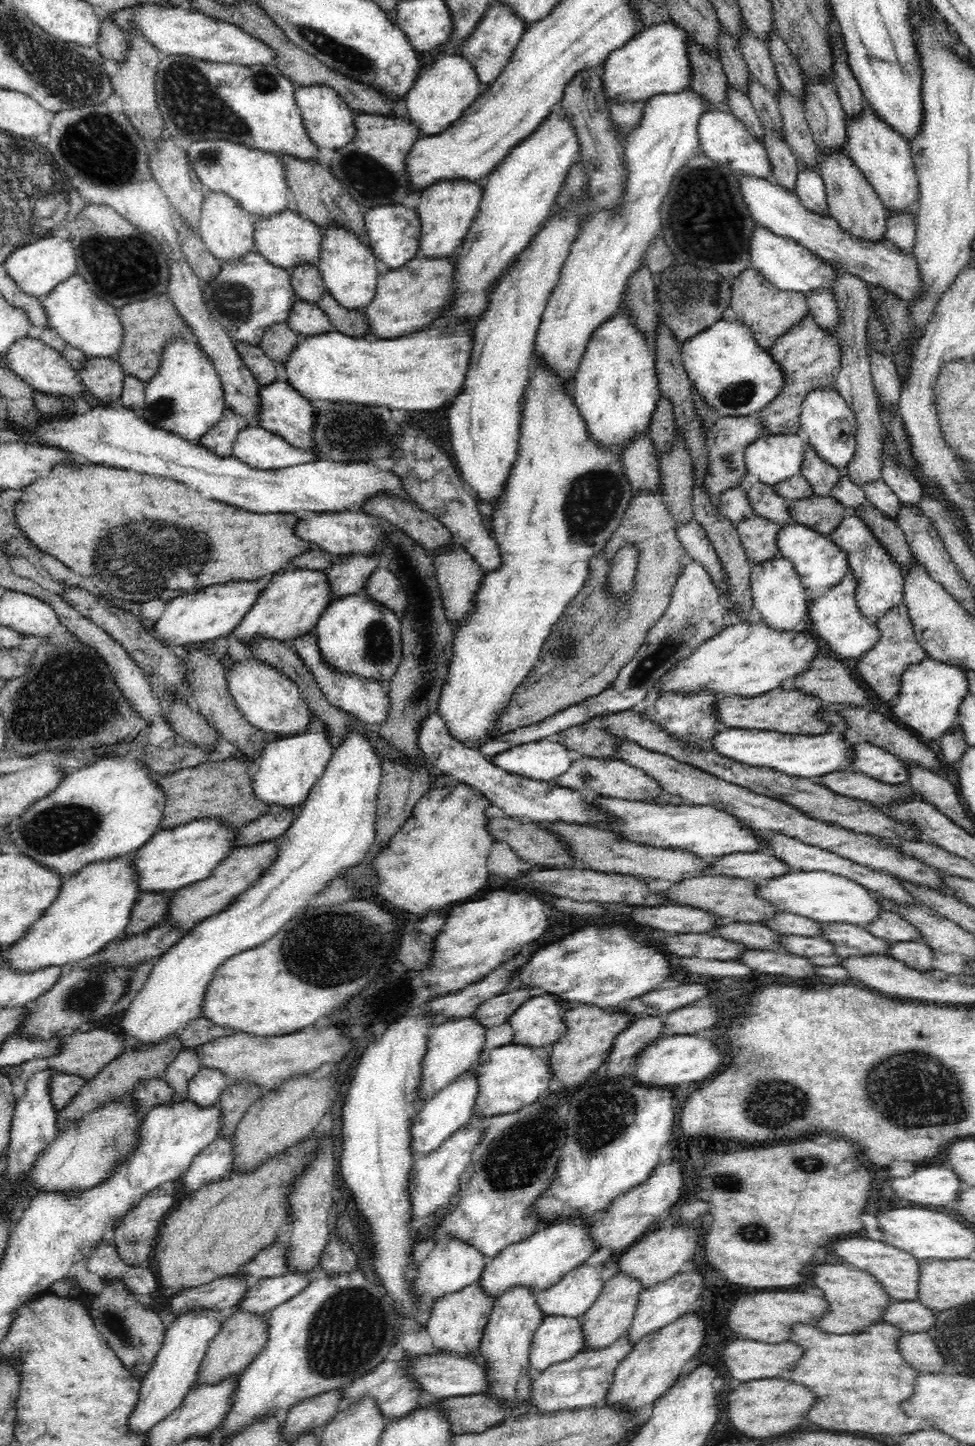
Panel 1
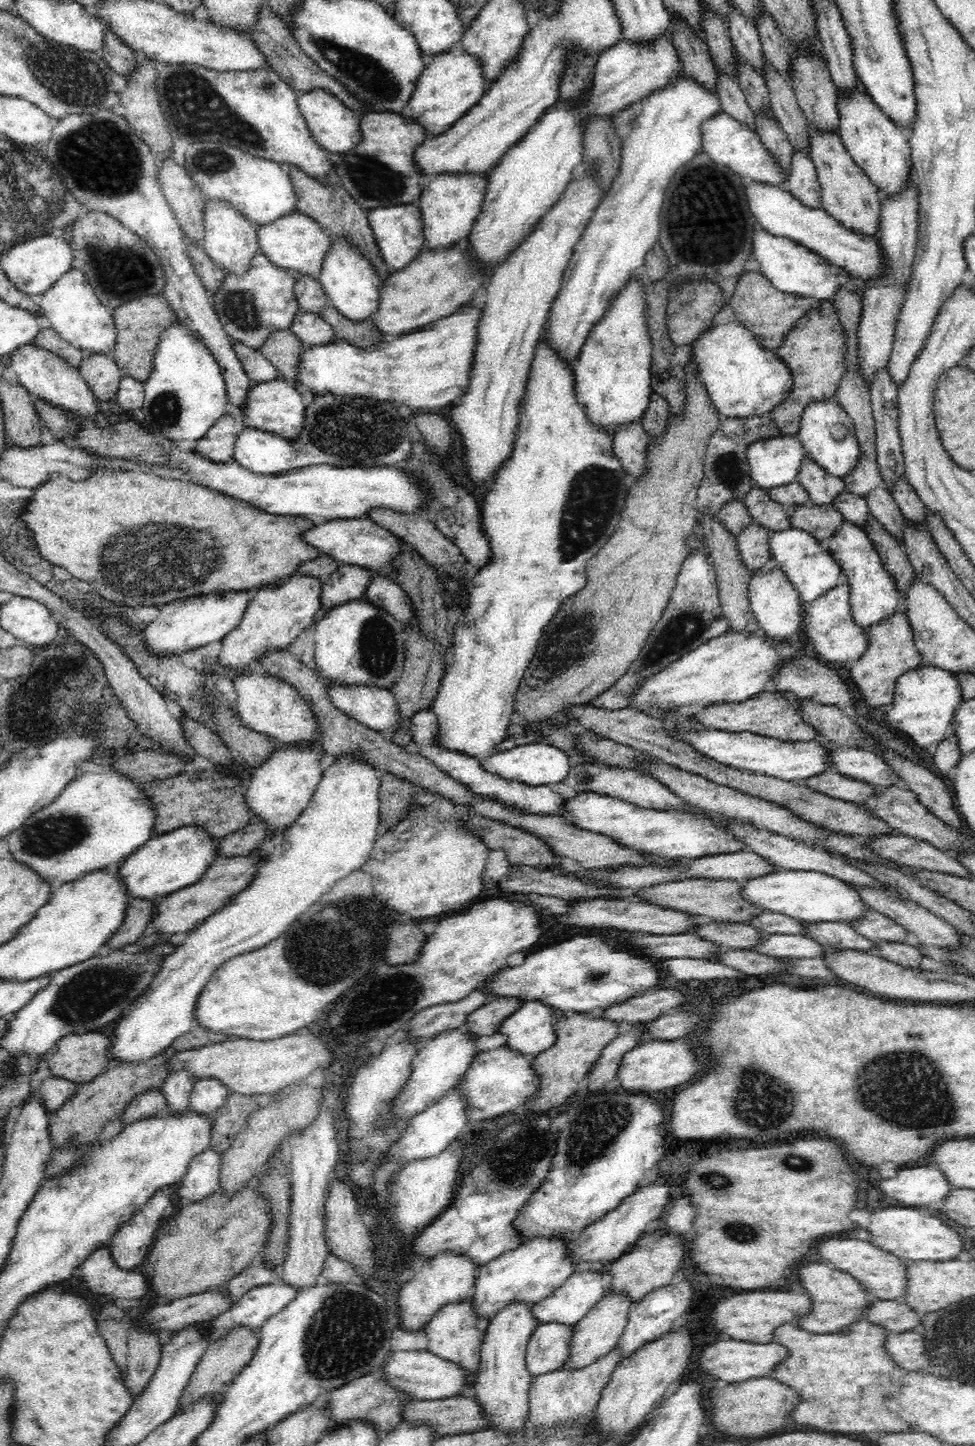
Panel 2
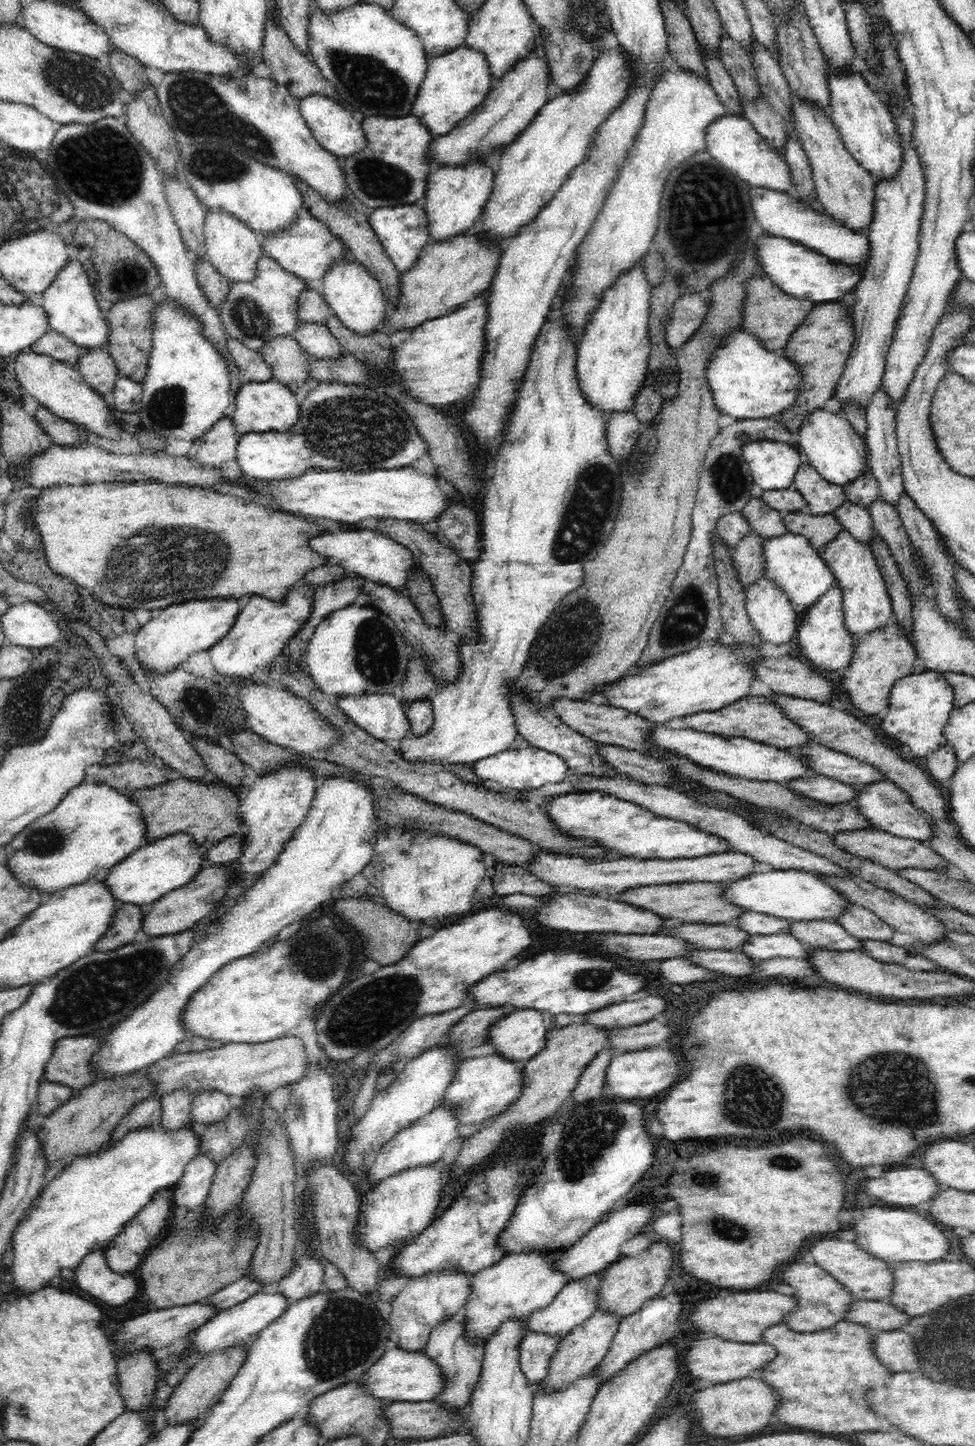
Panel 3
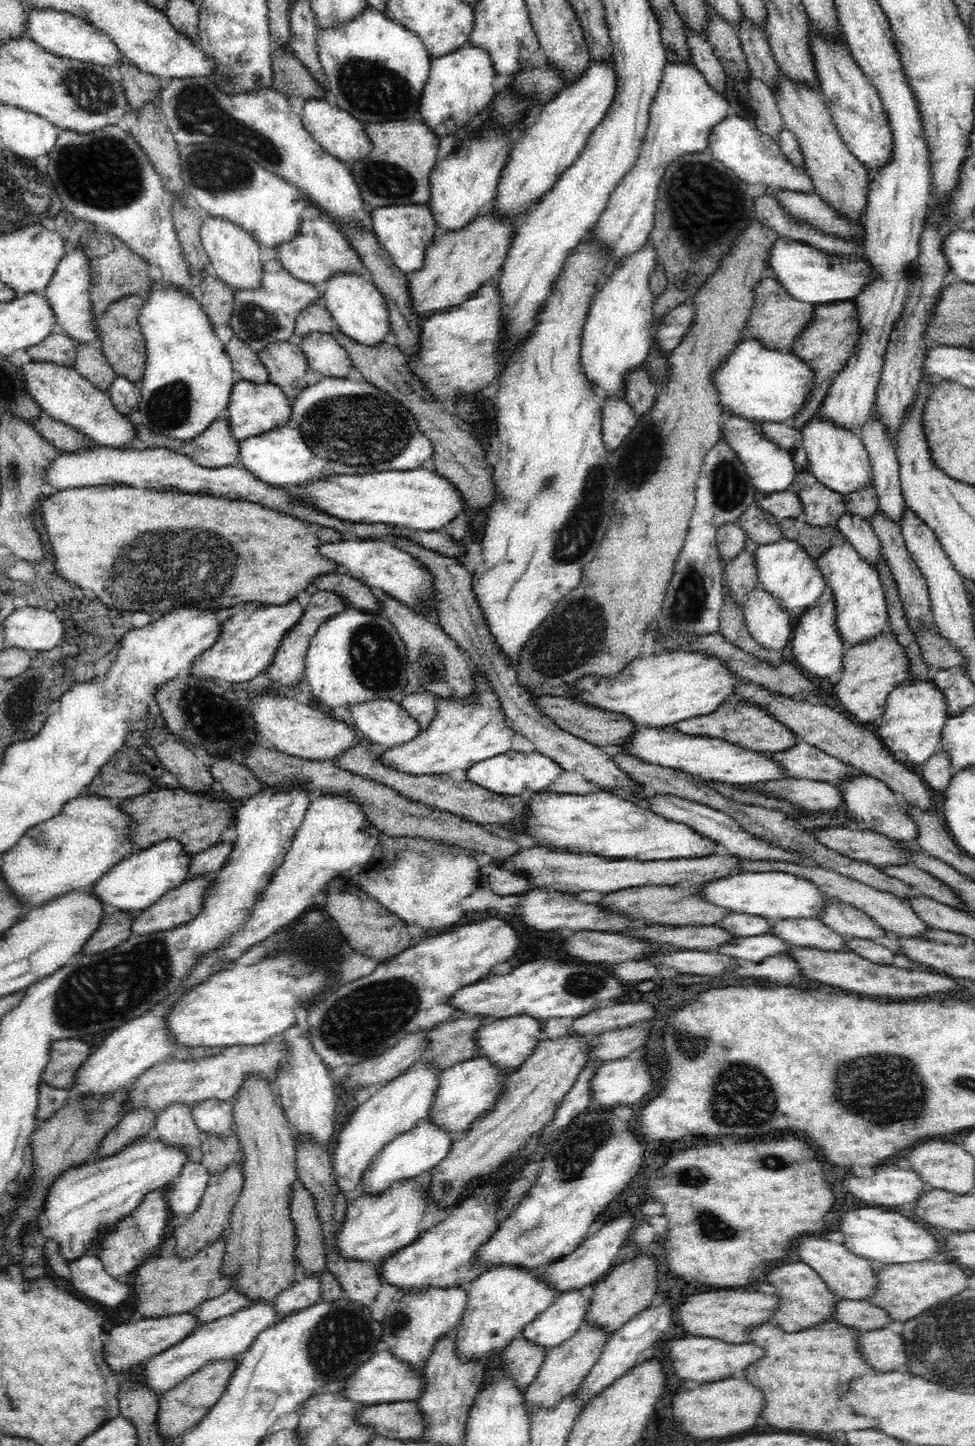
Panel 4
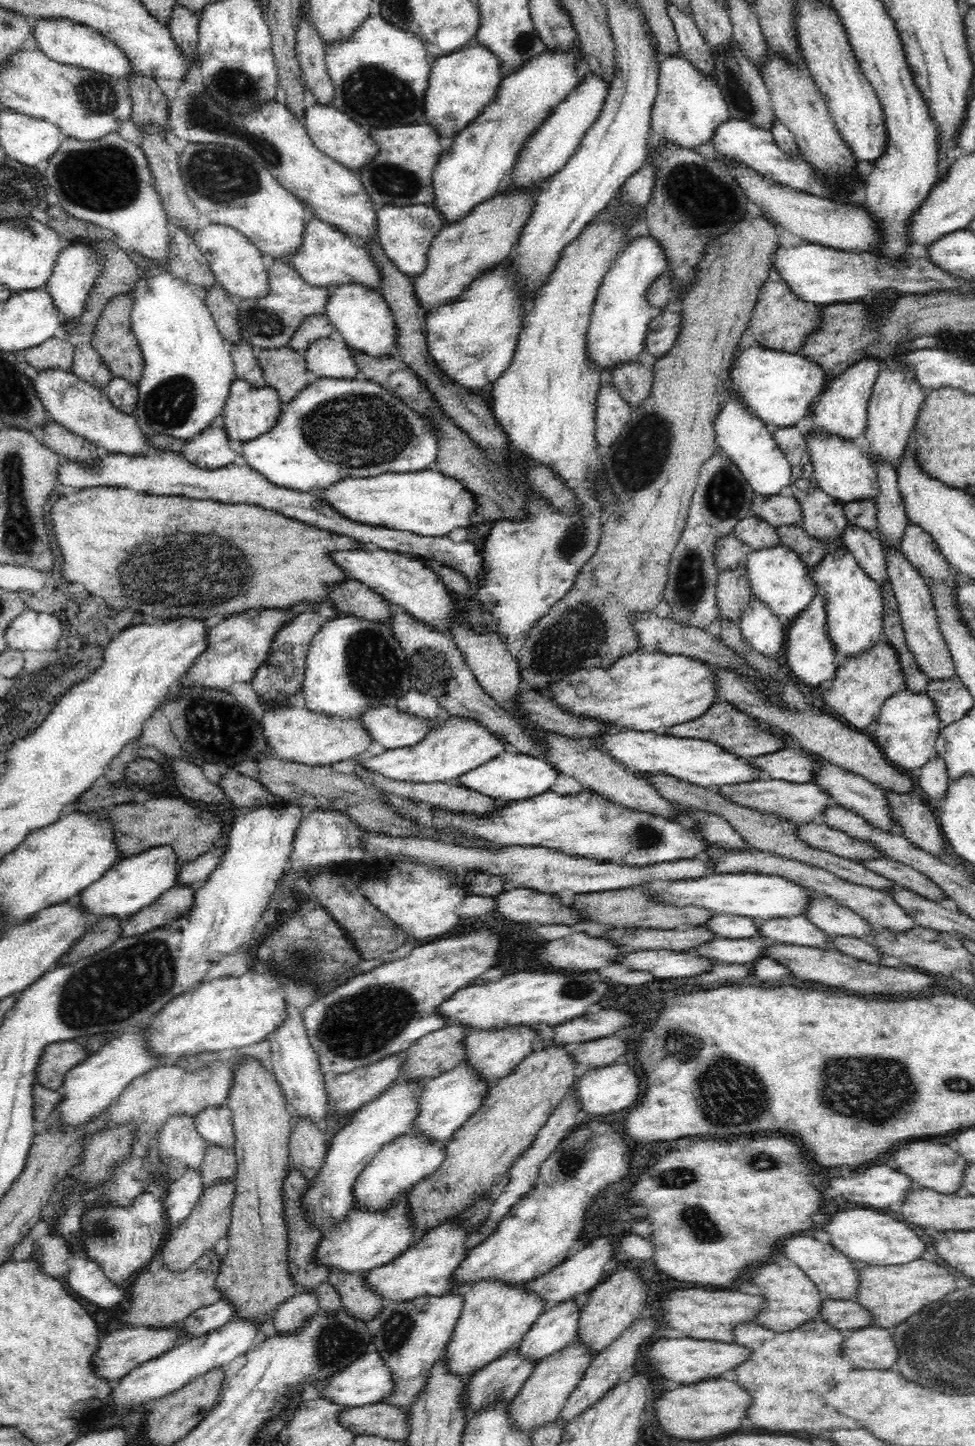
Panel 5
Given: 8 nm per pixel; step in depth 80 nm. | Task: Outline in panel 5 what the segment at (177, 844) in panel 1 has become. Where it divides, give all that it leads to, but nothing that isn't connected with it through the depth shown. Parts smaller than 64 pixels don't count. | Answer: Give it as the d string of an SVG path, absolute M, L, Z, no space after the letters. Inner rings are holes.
M170 844L157 845L146 852L116 861L104 876L78 894L77 900L88 912L100 916L129 917L141 908L155 902L164 892L175 887L182 863Z

